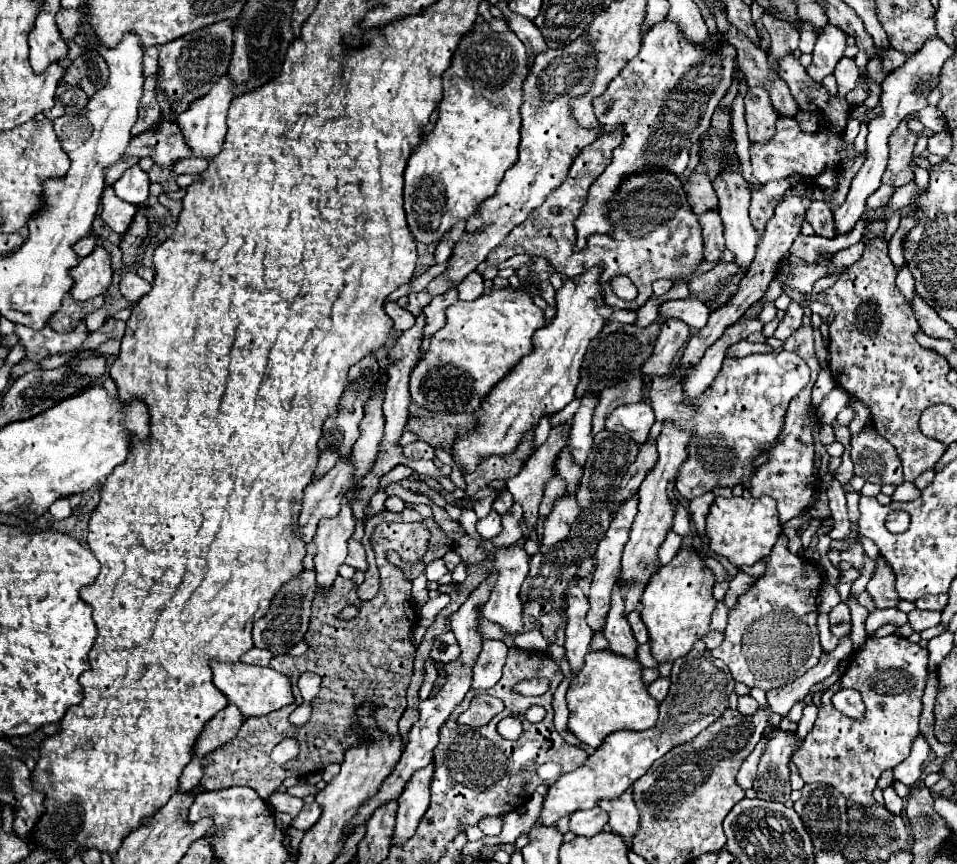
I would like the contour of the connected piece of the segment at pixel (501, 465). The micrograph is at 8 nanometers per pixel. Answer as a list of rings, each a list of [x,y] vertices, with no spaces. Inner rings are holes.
[[[534,430],[526,434],[522,446],[518,446],[518,450],[510,454],[510,458],[502,458],[502,456],[484,458],[482,466],[478,466],[474,474],[464,474],[464,482],[466,482],[464,494],[476,494],[478,490],[486,488],[492,480],[514,478],[514,474],[518,474],[518,470],[526,464],[526,458],[532,454],[532,450],[534,450]]]

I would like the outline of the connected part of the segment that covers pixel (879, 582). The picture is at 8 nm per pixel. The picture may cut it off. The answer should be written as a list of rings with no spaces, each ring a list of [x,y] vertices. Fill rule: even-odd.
[[[882,557],[877,560],[874,576],[870,578],[866,590],[868,590],[868,594],[874,598],[876,608],[898,606],[898,602],[900,602],[898,592],[896,592],[896,588],[894,588],[894,573]]]

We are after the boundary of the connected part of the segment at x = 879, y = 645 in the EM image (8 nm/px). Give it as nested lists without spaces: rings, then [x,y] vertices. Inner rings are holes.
[[[890,634],[884,638],[868,638],[864,648],[852,656],[852,662],[840,680],[822,692],[822,706],[812,732],[804,738],[792,762],[798,766],[806,784],[820,782],[840,790],[850,802],[870,806],[872,790],[880,774],[898,766],[918,734],[922,712],[922,694],[928,678],[928,650],[908,642],[908,638]],[[840,688],[854,688],[866,704],[866,720],[852,722],[848,716],[832,708],[830,698]]]

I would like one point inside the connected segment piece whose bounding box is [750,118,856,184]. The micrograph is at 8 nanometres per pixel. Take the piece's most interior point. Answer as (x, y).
(791, 150)

